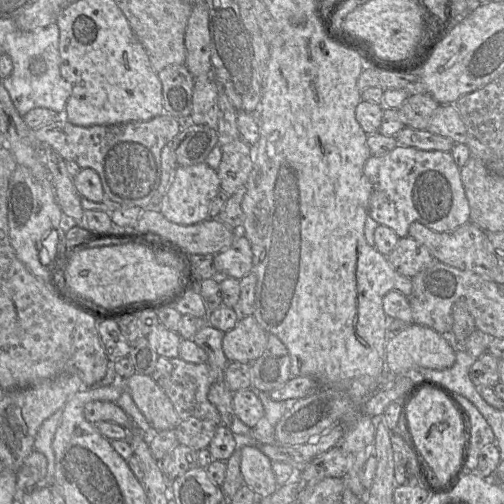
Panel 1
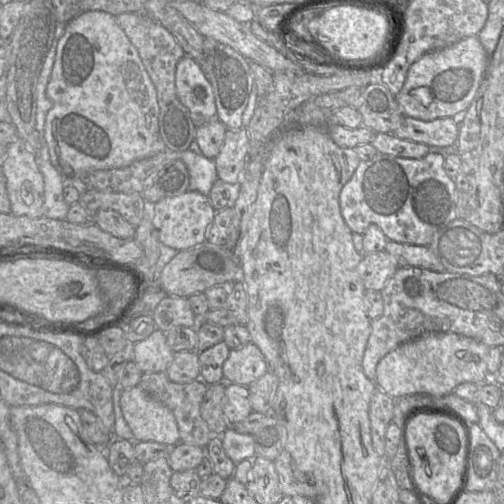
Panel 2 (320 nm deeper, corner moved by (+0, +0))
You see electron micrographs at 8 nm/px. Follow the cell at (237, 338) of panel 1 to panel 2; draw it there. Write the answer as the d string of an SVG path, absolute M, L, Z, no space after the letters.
M253 343L231 349L223 364L223 381L249 387L269 370L268 363Z

